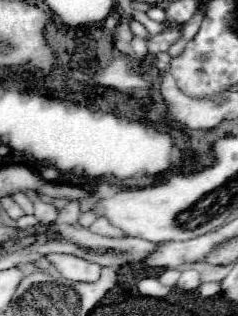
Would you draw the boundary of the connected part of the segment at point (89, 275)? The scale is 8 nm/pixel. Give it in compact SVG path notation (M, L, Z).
M50 254L46 256L56 268L58 272L70 280L70 282L96 282L100 278L102 266L88 262L84 258L78 256L68 256L68 254Z

